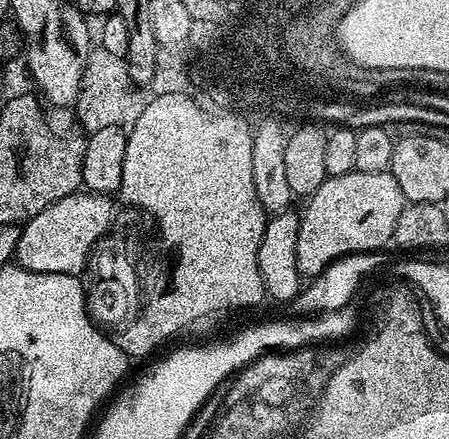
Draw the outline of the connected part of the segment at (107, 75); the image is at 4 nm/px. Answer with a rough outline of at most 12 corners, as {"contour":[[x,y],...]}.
{"contour":[[88,53],[74,110],[85,131],[131,129],[144,96],[123,58]]}

